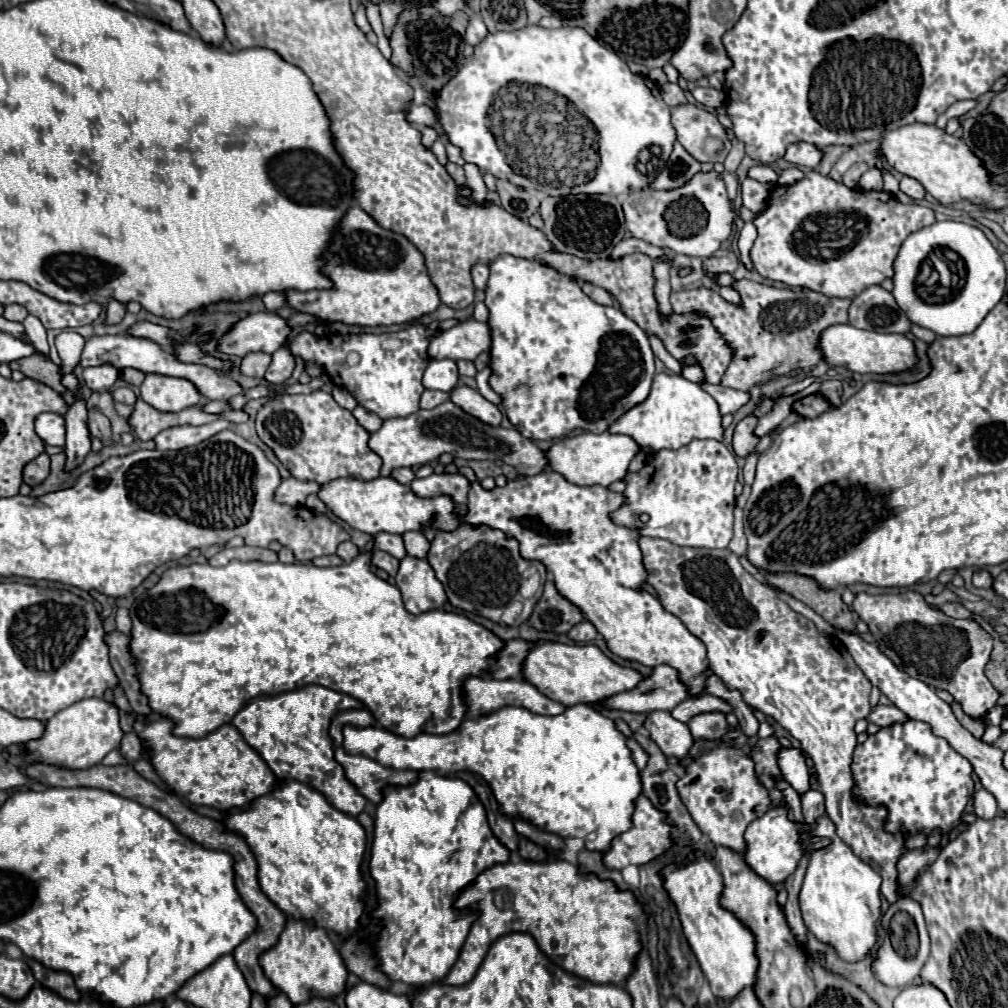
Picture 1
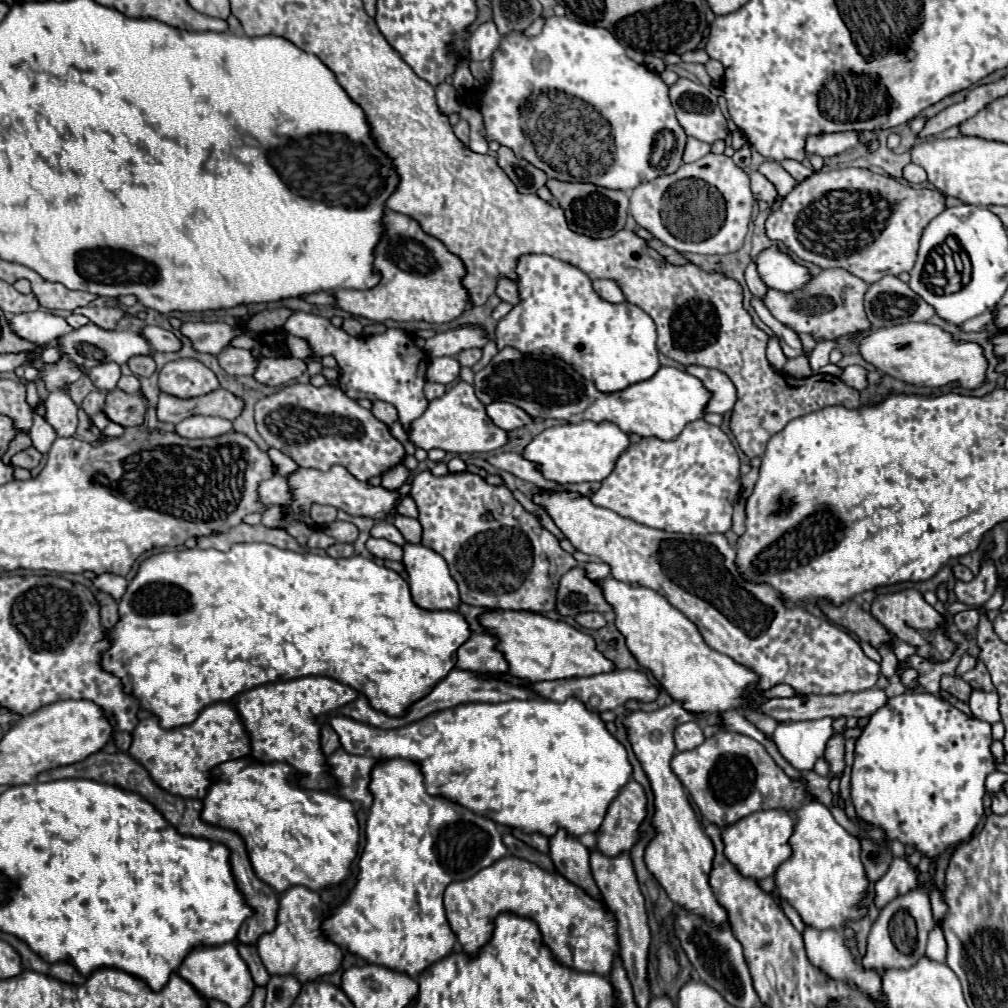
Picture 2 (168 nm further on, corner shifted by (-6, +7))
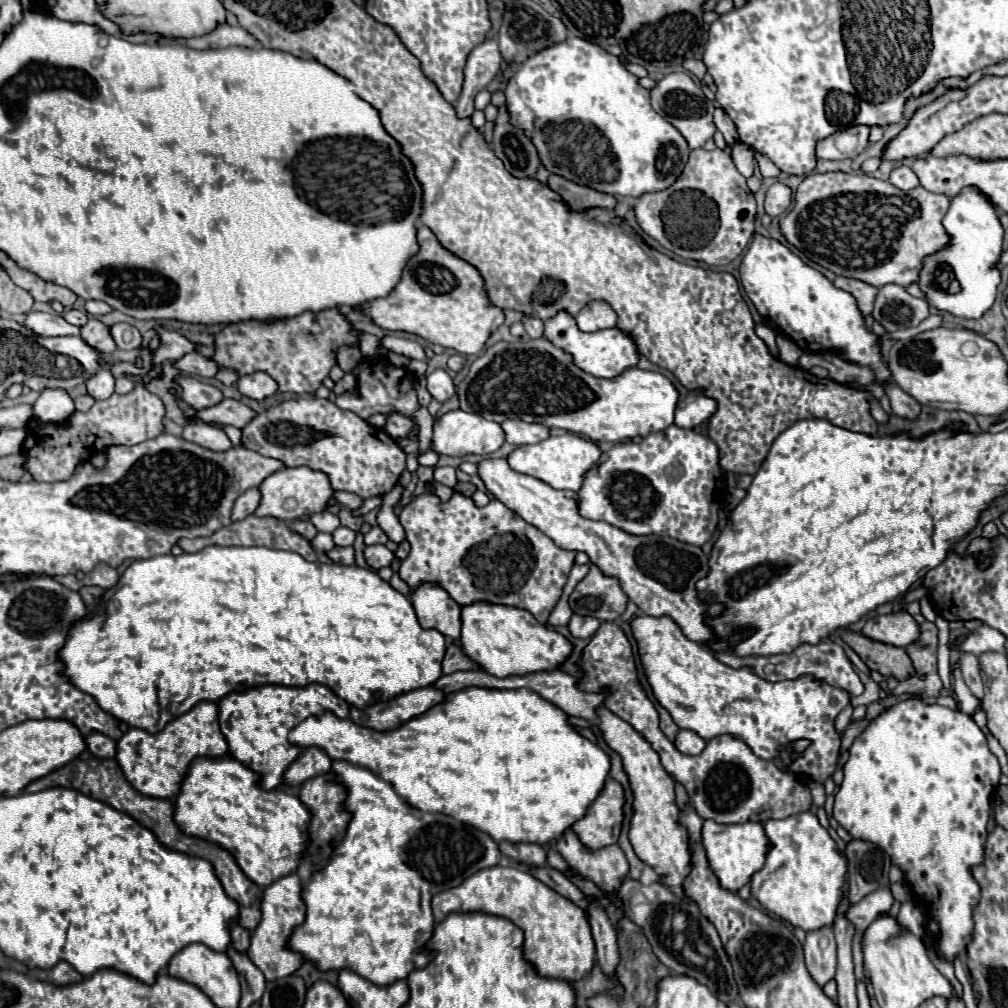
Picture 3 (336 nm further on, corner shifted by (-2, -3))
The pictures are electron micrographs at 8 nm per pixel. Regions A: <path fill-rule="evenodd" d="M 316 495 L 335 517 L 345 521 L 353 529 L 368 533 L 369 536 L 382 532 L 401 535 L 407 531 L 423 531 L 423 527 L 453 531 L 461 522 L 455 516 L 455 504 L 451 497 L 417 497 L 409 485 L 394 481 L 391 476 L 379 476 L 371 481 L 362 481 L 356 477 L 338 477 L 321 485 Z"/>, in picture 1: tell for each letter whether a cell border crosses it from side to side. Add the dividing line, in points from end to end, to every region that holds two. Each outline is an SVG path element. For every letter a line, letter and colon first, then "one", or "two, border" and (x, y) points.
A: one

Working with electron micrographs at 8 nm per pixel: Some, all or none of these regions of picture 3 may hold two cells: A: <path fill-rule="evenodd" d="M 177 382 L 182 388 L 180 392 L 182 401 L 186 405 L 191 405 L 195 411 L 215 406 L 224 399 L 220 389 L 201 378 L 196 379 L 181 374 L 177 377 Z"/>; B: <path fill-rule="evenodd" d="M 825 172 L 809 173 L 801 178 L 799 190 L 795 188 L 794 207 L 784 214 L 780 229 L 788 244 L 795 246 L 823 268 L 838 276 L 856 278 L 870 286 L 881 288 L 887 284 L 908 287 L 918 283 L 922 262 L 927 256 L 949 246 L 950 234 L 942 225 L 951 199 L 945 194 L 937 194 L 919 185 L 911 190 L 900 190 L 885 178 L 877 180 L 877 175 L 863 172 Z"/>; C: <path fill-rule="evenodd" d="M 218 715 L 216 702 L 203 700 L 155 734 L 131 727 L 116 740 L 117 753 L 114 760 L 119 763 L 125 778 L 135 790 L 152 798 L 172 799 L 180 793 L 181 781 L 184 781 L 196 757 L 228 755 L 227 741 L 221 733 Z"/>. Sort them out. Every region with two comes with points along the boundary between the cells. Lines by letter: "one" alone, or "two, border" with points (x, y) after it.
A: one
B: one
C: one

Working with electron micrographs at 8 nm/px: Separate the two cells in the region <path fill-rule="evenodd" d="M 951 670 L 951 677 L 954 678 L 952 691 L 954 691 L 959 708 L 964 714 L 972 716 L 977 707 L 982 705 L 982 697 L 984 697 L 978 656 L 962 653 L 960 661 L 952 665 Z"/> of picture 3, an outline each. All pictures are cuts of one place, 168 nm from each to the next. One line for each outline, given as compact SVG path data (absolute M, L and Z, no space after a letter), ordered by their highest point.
M962 653L959 663L962 677L969 690L971 690L971 694L977 700L982 701L982 697L984 697L984 685L979 672L978 656Z
M958 662L952 665L951 670L951 677L954 678L952 691L954 691L954 696L958 702L959 708L964 714L972 716L975 710L977 710L977 707L982 705L982 701L977 700L977 698L971 694L969 687L965 684L960 670L960 663Z

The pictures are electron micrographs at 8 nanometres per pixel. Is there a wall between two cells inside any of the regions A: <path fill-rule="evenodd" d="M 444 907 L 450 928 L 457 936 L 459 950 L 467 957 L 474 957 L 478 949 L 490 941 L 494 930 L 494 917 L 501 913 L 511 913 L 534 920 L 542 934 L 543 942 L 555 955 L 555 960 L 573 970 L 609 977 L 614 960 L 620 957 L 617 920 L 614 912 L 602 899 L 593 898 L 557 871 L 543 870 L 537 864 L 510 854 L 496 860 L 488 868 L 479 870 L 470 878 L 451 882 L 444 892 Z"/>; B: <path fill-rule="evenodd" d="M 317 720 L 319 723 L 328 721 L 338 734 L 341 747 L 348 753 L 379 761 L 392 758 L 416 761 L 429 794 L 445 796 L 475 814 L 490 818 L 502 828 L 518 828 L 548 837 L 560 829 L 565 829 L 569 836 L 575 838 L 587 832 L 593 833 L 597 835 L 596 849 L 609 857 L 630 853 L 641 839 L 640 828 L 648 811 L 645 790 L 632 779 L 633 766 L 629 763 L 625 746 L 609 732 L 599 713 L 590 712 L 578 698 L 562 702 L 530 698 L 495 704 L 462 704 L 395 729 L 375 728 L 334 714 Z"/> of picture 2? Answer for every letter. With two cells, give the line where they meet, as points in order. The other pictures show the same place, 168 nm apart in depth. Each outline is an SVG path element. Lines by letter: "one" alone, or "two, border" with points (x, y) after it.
A: one
B: two, border (631, 778), (608, 806), (597, 835)

